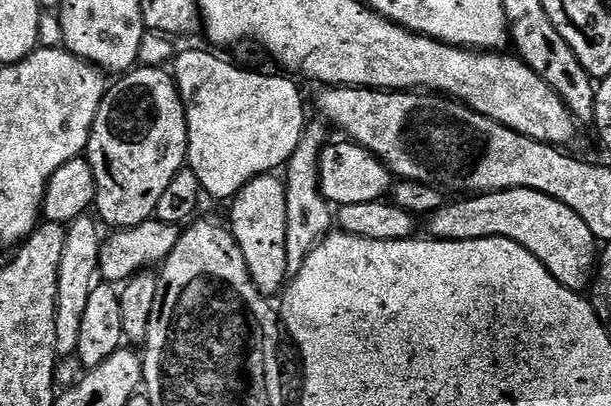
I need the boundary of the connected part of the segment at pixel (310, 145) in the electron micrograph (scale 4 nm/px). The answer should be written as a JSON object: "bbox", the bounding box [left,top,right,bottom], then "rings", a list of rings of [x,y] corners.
{"bbox":[285,120,333,277],"rings":[[[321,120],[310,121],[302,134],[302,138],[285,165],[285,192],[287,204],[287,270],[288,277],[298,274],[313,251],[333,226],[333,208],[321,194],[318,184],[318,156],[327,143],[328,125]]]}

